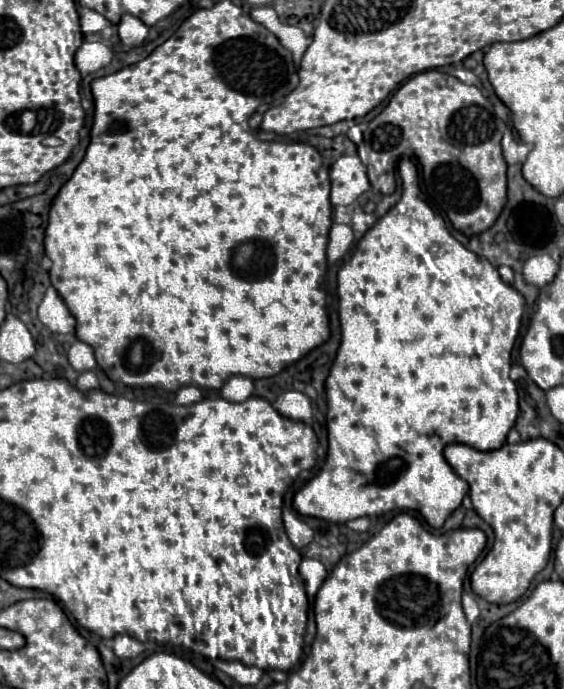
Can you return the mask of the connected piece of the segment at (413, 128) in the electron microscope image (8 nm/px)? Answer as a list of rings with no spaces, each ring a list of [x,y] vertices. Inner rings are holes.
[[[441,71],[417,73],[397,89],[389,105],[369,123],[365,131],[363,147],[367,149],[365,165],[369,169],[371,187],[377,193],[391,195],[397,156],[399,162],[401,155],[417,155],[421,168],[423,167],[419,184],[429,195],[427,203],[441,215],[445,214],[444,220],[448,226],[453,225],[465,235],[481,233],[495,223],[507,199],[507,163],[501,153],[501,137],[505,133],[505,127],[507,125],[493,113],[493,105],[483,97],[477,87],[465,85],[457,77]]]

